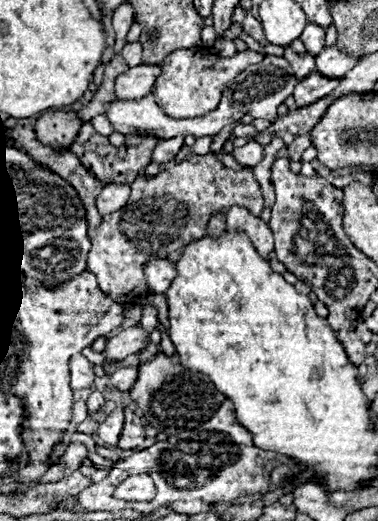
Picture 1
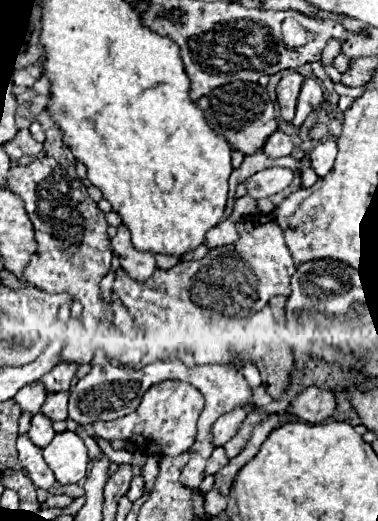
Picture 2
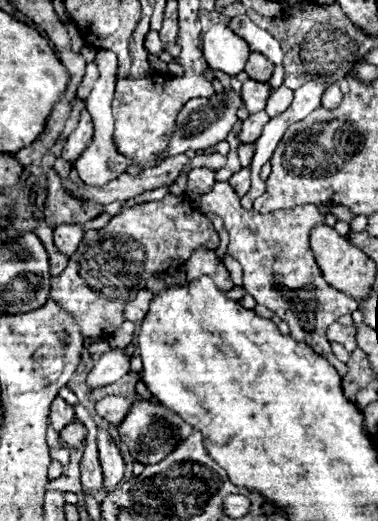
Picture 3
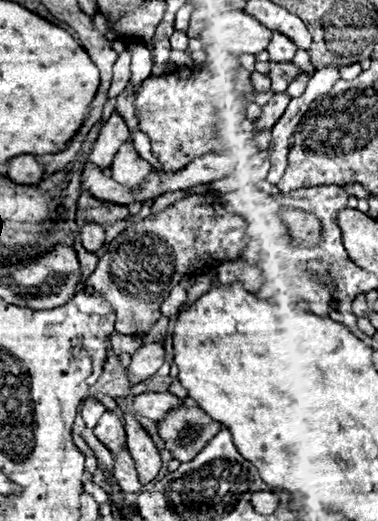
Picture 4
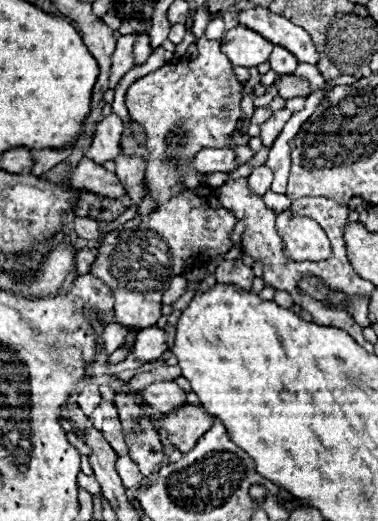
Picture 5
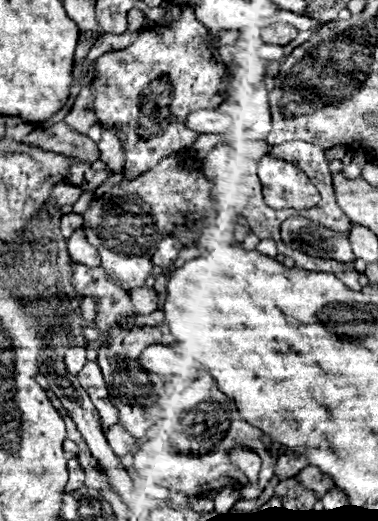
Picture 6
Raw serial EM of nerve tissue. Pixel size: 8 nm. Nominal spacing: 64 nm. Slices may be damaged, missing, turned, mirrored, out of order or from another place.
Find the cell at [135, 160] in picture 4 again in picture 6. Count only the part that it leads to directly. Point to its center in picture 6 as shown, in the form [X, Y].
[111, 154]

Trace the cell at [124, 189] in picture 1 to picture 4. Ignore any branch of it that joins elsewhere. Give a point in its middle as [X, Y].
[94, 236]

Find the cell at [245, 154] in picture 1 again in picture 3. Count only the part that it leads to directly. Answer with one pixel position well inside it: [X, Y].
[202, 181]

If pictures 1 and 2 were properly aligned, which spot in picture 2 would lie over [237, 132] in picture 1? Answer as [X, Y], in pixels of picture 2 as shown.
[135, 353]

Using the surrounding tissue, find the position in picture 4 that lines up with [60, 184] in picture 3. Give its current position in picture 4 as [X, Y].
[90, 182]

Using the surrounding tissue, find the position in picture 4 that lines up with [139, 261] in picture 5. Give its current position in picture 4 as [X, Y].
[142, 270]

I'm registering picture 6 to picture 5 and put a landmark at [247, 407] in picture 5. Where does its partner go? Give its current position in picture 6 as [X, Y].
[237, 353]

